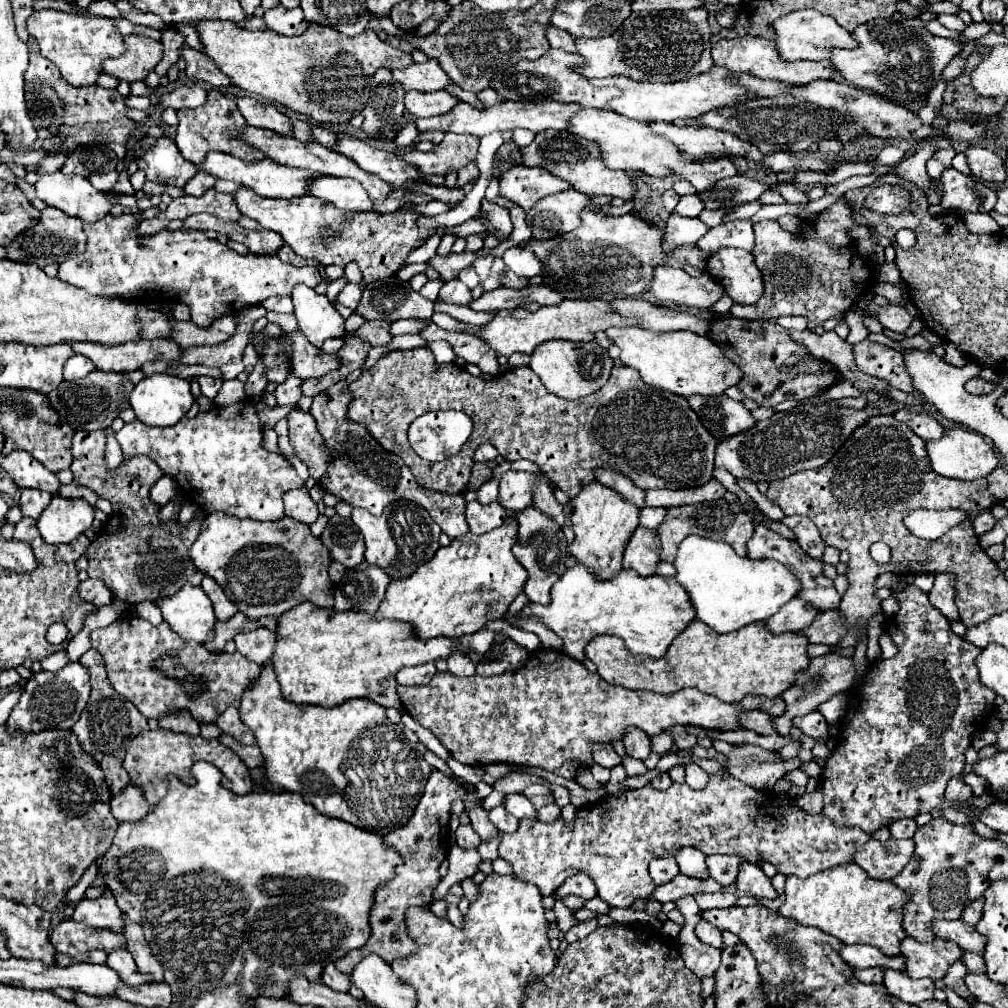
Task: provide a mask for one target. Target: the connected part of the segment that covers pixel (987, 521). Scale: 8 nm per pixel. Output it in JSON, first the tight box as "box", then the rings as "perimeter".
{"box":[974,511,998,537],"perimeter":[[[984,511],[984,513],[980,513],[980,515],[974,519],[974,531],[976,531],[976,535],[980,537],[980,535],[988,533],[990,529],[994,529],[996,523],[998,523],[998,521],[994,519],[994,515],[992,515],[990,511]]]}

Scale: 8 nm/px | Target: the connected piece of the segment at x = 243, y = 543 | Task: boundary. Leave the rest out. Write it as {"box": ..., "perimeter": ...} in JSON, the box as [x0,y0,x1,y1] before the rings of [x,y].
{"box":[190,513,334,619],"perimeter":[[[212,513],[204,519],[202,531],[190,549],[190,557],[194,565],[202,573],[216,579],[216,583],[224,589],[226,597],[252,619],[260,619],[266,615],[278,617],[288,609],[304,603],[310,597],[310,593],[314,593],[314,597],[318,599],[318,593],[334,591],[334,585],[328,577],[328,565],[330,565],[328,549],[322,545],[320,539],[316,539],[310,533],[308,525],[292,521],[290,517],[282,517],[280,521],[270,523],[268,521],[258,523],[252,519],[236,519],[224,513]]]}

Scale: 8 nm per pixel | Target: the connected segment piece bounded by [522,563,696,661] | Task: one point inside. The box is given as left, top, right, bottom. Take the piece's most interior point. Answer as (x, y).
(647, 612)

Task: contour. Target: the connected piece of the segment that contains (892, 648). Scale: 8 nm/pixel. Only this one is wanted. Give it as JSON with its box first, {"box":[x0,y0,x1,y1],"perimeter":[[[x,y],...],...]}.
{"box":[879,633,897,659],"perimeter":[[[882,633],[879,637],[879,645],[881,648],[881,659],[887,659],[893,657],[897,653],[897,647],[895,646],[891,636],[887,633]]]}

